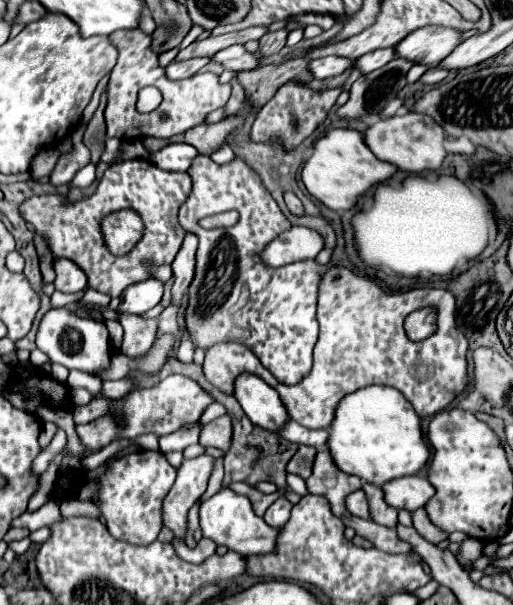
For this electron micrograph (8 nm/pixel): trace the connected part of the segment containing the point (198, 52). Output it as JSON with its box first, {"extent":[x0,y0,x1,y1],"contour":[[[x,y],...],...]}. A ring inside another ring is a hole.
{"extent":[176,27,268,61],"contour":[[[248,27],[244,31],[234,31],[234,33],[226,33],[226,35],[218,35],[218,37],[204,37],[204,39],[190,43],[186,49],[182,49],[176,59],[182,61],[182,59],[190,59],[190,57],[214,57],[220,49],[226,49],[236,43],[244,45],[246,41],[260,39],[266,33],[268,33],[268,27]]]}

